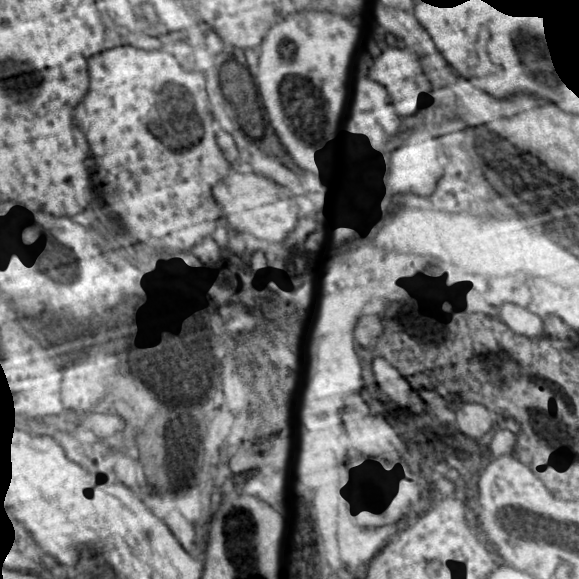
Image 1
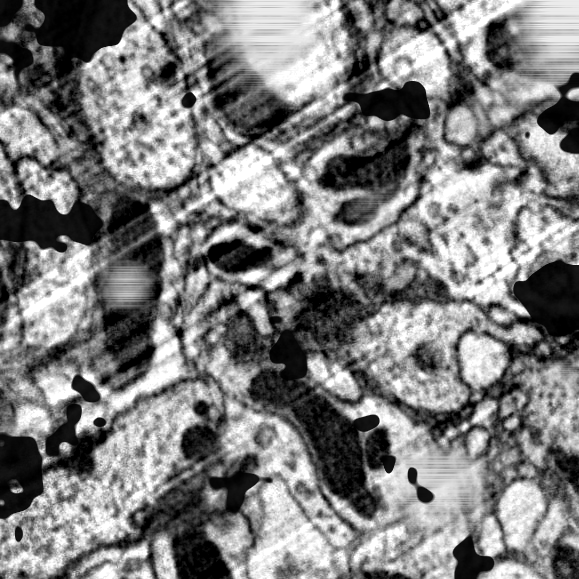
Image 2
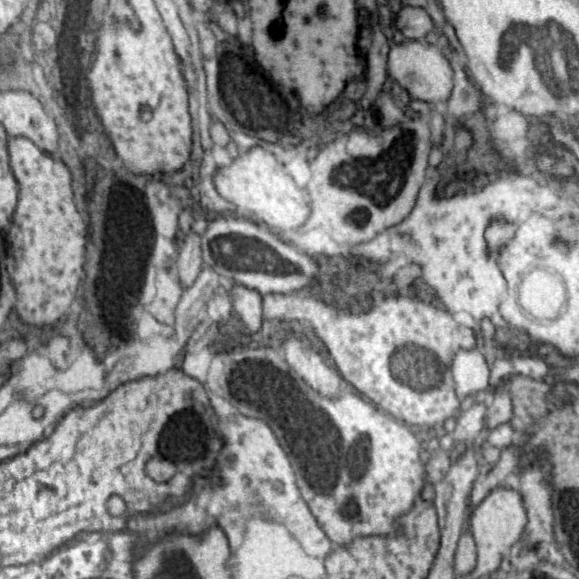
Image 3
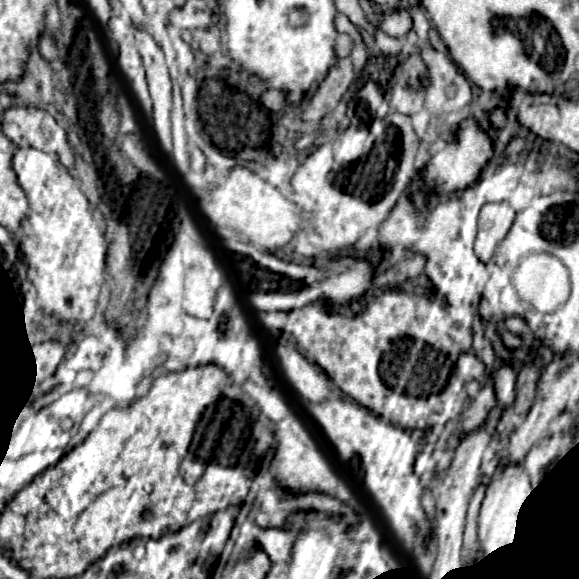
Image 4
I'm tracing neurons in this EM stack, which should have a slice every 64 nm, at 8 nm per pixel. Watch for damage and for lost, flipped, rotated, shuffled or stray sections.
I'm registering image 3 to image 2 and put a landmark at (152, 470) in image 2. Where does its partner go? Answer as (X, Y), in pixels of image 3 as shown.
(132, 460)

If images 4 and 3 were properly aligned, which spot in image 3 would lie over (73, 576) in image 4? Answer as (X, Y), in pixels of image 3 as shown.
(39, 564)

